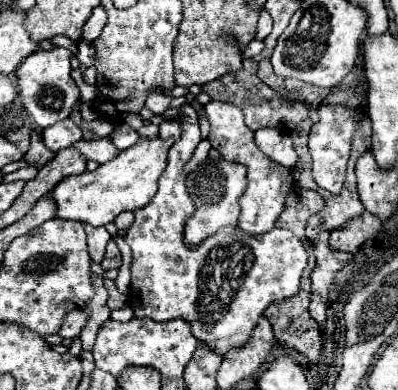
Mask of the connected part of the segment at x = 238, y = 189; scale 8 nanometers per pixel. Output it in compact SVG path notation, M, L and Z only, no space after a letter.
M208 159L202 167L188 173L186 185L188 185L190 197L194 199L194 205L196 205L194 215L186 223L186 235L184 235L186 245L198 247L200 241L210 237L222 225L232 225L232 227L236 225L238 215L240 215L238 197L246 189L246 167L242 167L238 163L230 163L226 159L218 159L218 161Z

